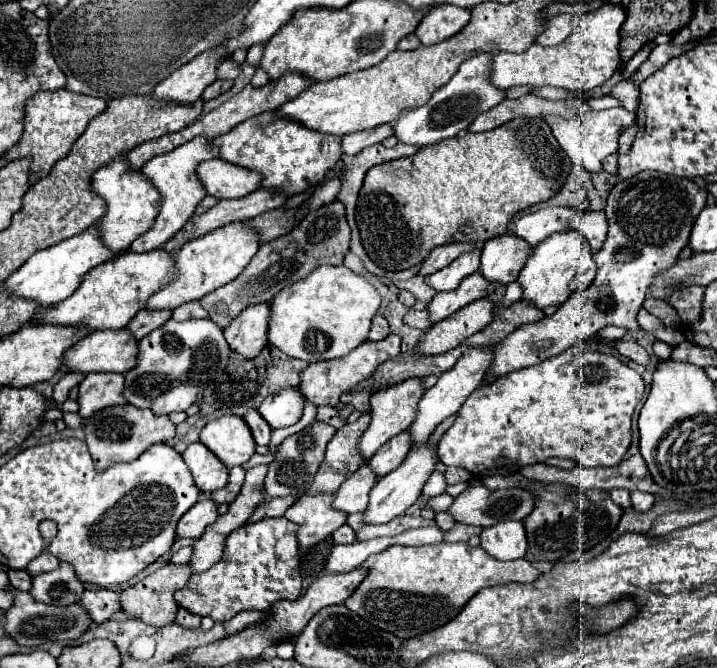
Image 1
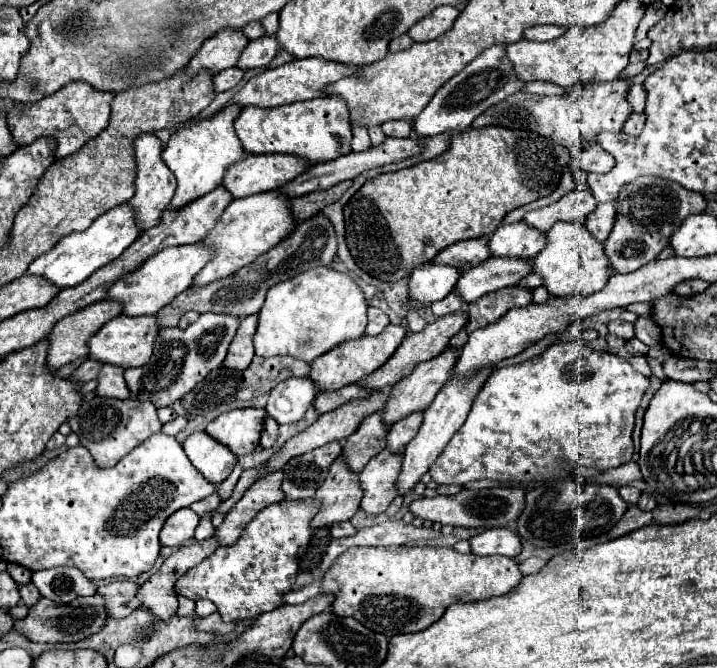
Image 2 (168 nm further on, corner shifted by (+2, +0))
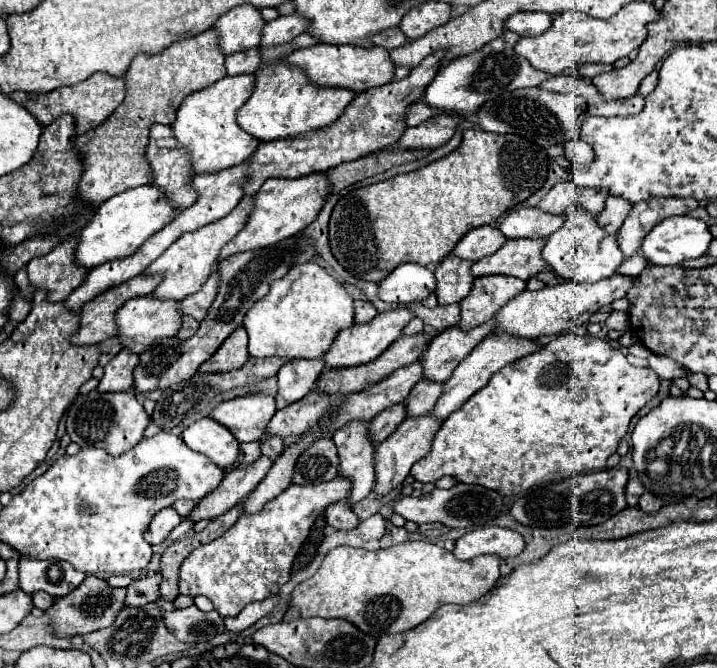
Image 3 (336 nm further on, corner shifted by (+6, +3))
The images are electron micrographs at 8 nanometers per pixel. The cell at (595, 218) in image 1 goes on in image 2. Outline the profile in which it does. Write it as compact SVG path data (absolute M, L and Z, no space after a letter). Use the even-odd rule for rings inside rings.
M599 203L595 207L595 211L587 217L585 225L589 229L589 233L599 241L603 243L611 231L615 223L615 205L613 203Z

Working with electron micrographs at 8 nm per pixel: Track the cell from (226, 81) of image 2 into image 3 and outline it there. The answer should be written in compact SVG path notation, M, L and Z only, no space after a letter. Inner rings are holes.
M251 48L251 50L245 50L245 52L235 52L227 58L225 66L227 66L229 76L253 74L261 66L261 50Z

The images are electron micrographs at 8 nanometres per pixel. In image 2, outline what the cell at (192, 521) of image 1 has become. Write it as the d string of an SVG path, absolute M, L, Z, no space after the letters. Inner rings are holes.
M179 509L179 513L173 513L167 519L167 525L163 525L163 533L159 535L161 545L167 547L181 547L185 541L189 541L199 525L199 515L193 509Z

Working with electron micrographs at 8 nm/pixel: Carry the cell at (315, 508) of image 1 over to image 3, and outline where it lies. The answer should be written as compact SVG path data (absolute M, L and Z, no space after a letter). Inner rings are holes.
M347 422L333 434L339 450L339 474L351 480L349 504L363 500L375 482L375 446L369 436L369 422Z

